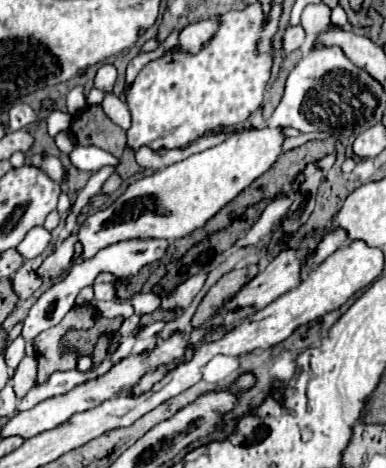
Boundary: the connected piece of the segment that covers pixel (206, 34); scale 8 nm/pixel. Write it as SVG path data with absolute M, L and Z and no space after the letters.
M208 18L208 20L200 20L186 26L178 38L178 50L188 52L188 54L200 52L202 46L206 46L216 36L218 28L220 28L218 18Z

